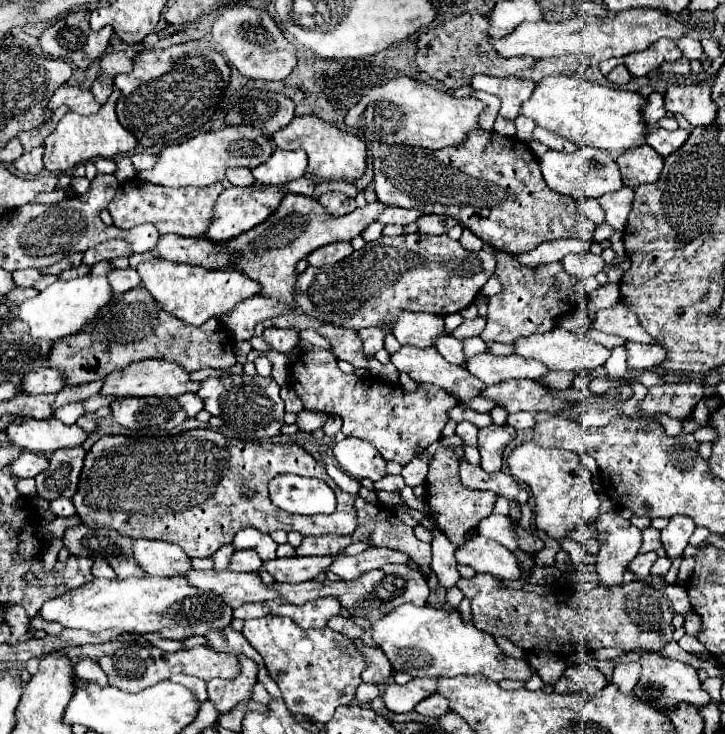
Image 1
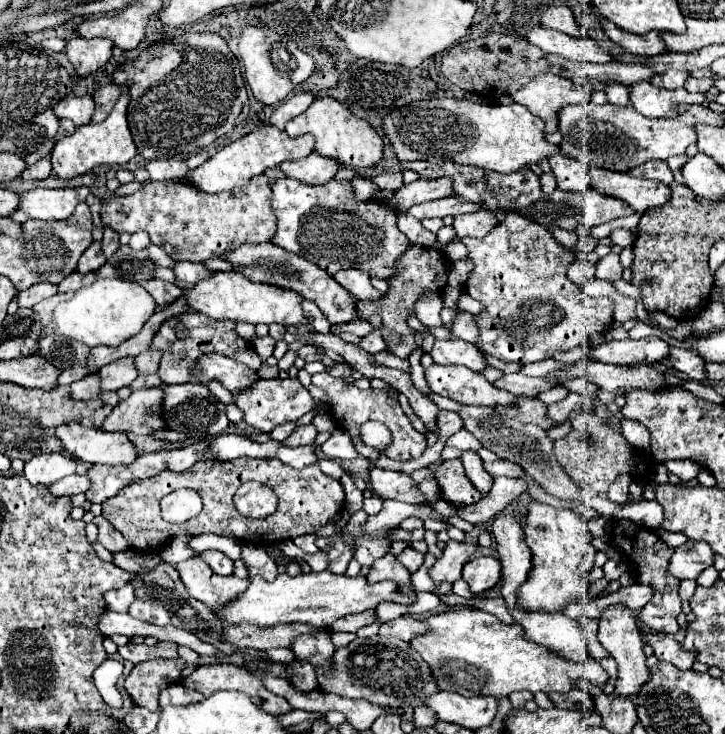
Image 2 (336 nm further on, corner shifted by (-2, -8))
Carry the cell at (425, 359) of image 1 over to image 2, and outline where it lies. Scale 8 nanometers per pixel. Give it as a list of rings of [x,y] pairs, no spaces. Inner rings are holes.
[[[432,364],[426,368],[428,386],[446,398],[452,398],[462,404],[472,406],[510,406],[516,402],[516,396],[494,388],[480,372],[472,372],[466,366],[442,366]]]

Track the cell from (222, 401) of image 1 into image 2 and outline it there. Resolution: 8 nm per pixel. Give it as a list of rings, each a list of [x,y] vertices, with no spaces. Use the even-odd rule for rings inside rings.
[[[272,378],[272,380],[258,380],[250,388],[234,392],[234,404],[244,412],[244,422],[248,426],[260,432],[272,432],[276,426],[290,420],[298,420],[306,412],[310,412],[314,408],[314,398],[298,380]]]

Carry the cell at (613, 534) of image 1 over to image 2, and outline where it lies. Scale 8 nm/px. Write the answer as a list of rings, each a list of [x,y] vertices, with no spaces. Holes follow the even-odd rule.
[[[612,604],[612,606],[604,608],[604,612],[600,616],[598,640],[612,654],[612,658],[618,662],[618,680],[616,680],[614,692],[618,696],[634,696],[640,690],[642,682],[646,682],[648,668],[646,668],[646,656],[642,652],[644,642],[642,642],[640,628],[636,626],[636,618],[634,618],[632,610],[626,608],[624,604]]]

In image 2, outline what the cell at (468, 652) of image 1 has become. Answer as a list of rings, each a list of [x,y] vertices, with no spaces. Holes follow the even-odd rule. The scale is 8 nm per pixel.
[[[458,608],[424,618],[428,632],[410,640],[410,646],[430,666],[438,690],[456,692],[462,696],[508,696],[518,690],[530,692],[568,692],[574,680],[588,680],[604,686],[606,672],[594,658],[586,662],[566,662],[554,658],[550,650],[528,642],[518,624],[502,624],[496,616],[476,610]]]

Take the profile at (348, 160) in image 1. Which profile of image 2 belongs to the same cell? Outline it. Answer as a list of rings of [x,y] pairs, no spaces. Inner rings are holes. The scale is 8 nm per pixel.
[[[318,98],[312,106],[302,112],[298,118],[292,118],[286,126],[286,134],[290,138],[298,138],[304,134],[312,134],[316,140],[314,152],[326,158],[334,158],[340,166],[360,170],[374,168],[382,158],[382,138],[372,130],[372,126],[356,116],[352,116],[340,102],[334,98]]]

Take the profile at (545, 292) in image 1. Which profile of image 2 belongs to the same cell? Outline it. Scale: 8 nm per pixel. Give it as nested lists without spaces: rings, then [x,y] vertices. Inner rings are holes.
[[[506,214],[484,238],[464,238],[462,242],[468,248],[468,258],[474,262],[464,290],[484,304],[484,312],[476,316],[476,324],[480,328],[480,348],[490,356],[503,362],[538,362],[556,350],[572,350],[594,332],[610,328],[614,302],[610,298],[592,298],[584,294],[580,286],[566,276],[572,258],[558,246],[548,230],[542,230],[542,226],[534,226],[528,218],[520,218],[520,214]]]

